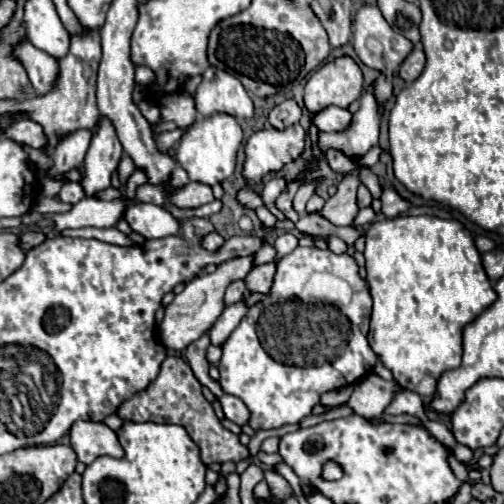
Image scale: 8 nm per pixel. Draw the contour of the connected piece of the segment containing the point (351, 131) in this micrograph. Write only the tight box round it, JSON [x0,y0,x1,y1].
[318,87,380,159]

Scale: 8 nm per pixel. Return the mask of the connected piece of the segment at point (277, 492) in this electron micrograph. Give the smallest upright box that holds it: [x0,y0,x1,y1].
[264,469,292,499]

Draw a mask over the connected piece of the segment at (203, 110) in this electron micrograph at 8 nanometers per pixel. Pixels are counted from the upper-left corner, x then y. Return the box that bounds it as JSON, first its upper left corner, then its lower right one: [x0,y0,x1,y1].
[194,67,254,119]

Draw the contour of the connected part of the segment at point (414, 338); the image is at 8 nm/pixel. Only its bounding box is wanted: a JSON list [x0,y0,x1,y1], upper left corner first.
[364,215,496,397]

